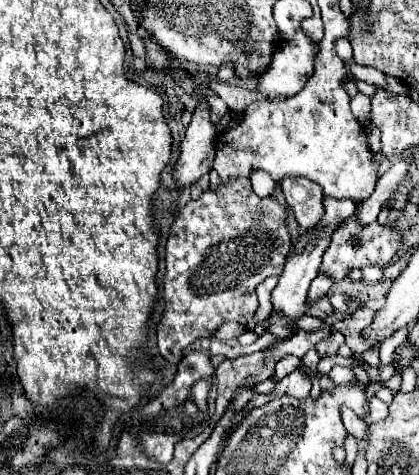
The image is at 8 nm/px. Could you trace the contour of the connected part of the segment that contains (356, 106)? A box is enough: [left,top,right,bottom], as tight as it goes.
[352,93,370,129]

